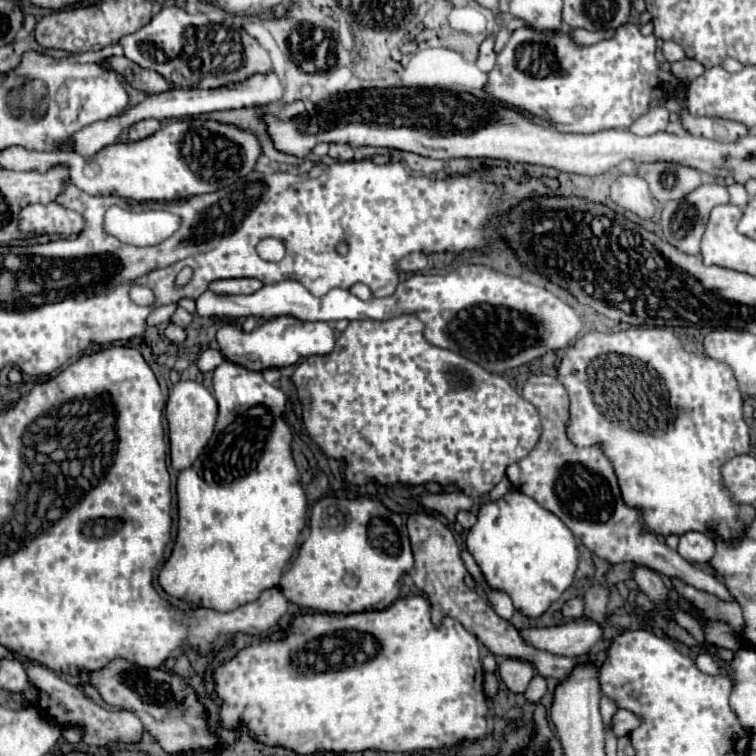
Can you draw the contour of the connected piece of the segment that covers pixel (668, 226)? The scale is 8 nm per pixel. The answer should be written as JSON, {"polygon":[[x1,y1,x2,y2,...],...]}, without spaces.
{"polygon":[[702,184,696,190,692,190,688,196,676,200,676,202,666,202,662,208,662,236,668,240,674,248,678,248,684,254,698,254,700,252,700,240,708,222,708,214,714,206,718,204,728,204,728,188,724,184]]}

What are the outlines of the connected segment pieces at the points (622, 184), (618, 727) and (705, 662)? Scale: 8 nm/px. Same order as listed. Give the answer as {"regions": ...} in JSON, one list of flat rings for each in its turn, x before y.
{"regions":[[[622,174,614,180,610,198,624,210,638,214,644,220,652,220,656,214,654,198,648,190,648,184,636,174]],[[618,710,618,712,612,716,612,722,610,722,612,732,616,734,616,738,620,738,620,734,632,732,638,724,640,724,638,718,636,718,632,712,628,712,628,710]],[[700,654,700,656,696,658,696,666,698,666,702,672,712,674,712,676,716,676,716,674,722,672,722,670,720,670,720,664,718,664,712,656,708,656,708,654]]]}

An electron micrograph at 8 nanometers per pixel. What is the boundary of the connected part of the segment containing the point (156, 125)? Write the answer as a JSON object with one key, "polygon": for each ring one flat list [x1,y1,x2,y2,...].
{"polygon":[[140,120,134,126,128,128,128,140,142,140,152,136,156,130,160,130,160,122,158,120]]}

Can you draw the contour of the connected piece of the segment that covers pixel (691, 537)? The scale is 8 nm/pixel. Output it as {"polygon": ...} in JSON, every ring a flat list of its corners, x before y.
{"polygon":[[688,532,680,536,678,554,688,560,690,564,706,564,712,560,712,554,716,550,716,544,712,538,700,532]]}

